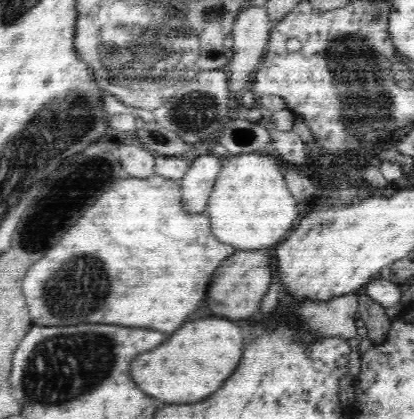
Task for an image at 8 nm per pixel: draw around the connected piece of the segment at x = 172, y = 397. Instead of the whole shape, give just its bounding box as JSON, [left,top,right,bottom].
[131,317,245,403]

